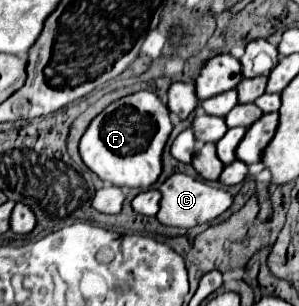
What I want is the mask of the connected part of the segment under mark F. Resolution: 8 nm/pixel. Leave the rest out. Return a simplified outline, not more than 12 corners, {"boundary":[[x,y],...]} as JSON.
{"boundary":[[153,91],[109,103],[79,141],[107,185],[149,189],[173,125]]}

